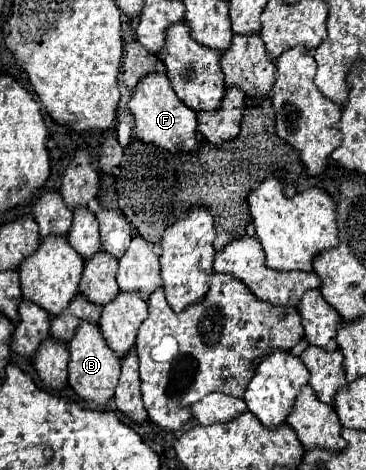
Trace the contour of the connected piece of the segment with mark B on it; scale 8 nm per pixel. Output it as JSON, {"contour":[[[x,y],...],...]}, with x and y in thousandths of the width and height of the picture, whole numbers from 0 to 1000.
{"contour":[[[224,685],[213,694],[208,715],[191,723],[186,745],[191,745],[186,817],[202,826],[202,834],[230,855],[246,855],[257,864],[284,864],[311,843],[311,826],[317,826],[322,800],[328,800],[328,766],[284,728],[284,715],[273,711],[268,694],[257,694],[246,685]]]}

